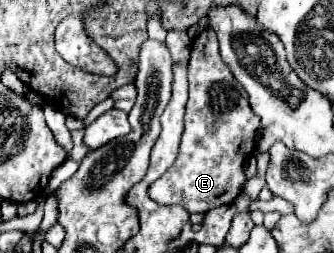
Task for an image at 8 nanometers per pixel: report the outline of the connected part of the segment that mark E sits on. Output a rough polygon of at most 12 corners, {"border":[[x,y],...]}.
{"border":[[215,32],[191,42],[179,156],[151,184],[199,214],[235,202],[259,116]]}

